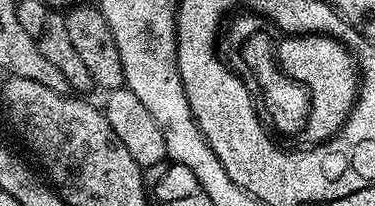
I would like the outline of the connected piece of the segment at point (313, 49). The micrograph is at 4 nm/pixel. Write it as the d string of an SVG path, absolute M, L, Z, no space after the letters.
M285 35L281 42L281 63L305 79L313 87L315 106L316 143L324 143L331 135L336 135L348 119L353 103L357 100L359 68L354 52L341 44L340 38L331 35Z

